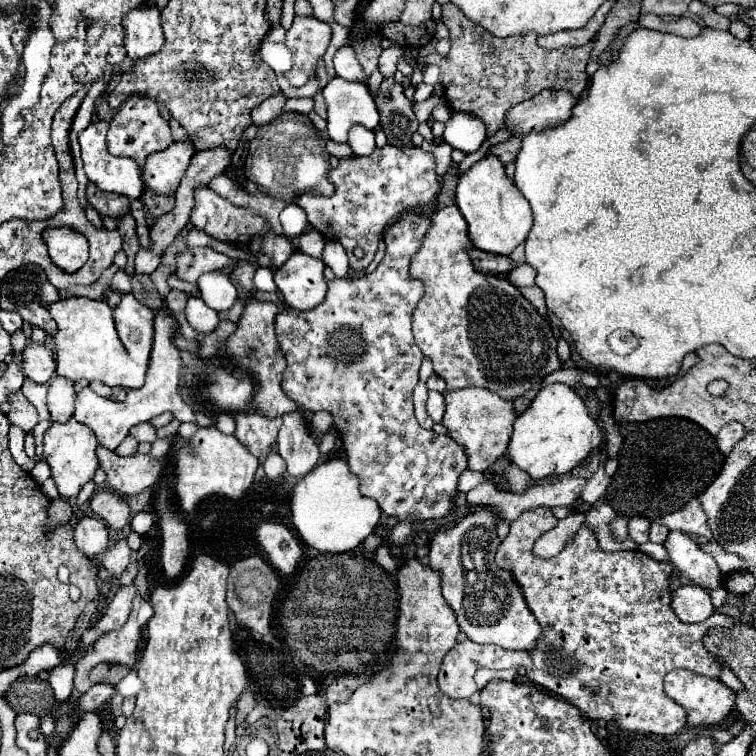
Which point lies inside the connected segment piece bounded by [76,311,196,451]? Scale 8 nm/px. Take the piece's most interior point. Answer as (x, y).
(110, 420)

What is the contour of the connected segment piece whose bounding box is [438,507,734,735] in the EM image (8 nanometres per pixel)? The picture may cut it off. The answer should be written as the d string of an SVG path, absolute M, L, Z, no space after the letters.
M548 507L528 509L522 517L514 519L510 525L508 537L500 543L496 551L496 563L500 569L512 573L514 581L520 585L526 605L530 613L542 627L542 637L536 641L536 649L532 653L524 651L508 651L498 645L472 643L464 639L458 643L442 663L442 671L438 675L440 691L452 699L466 699L477 690L474 676L480 667L494 670L524 667L530 681L560 695L562 699L576 705L588 719L604 719L604 721L620 721L624 731L646 731L656 735L676 735L686 727L686 713L680 705L676 705L670 697L662 695L662 679L672 669L688 669L696 674L720 677L720 663L706 651L702 645L702 635L712 625L734 627L734 619L714 611L702 623L682 623L672 611L672 593L670 593L670 575L672 565L656 561L640 551L620 551L606 553L600 549L596 533L582 525L580 531L568 545L552 559L540 559L534 555L532 547L540 535L550 531L558 519L552 515Z

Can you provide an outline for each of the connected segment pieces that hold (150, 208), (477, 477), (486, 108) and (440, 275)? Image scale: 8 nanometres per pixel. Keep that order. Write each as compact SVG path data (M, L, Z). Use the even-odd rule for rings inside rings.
M146 185L142 189L140 201L144 203L148 217L152 217L152 219L158 219L160 215L166 215L166 213L170 213L174 209L174 195L156 195L156 193L150 193L150 189Z
M466 469L462 475L460 475L460 481L458 481L458 491L462 493L468 493L470 489L478 487L480 483L486 481L486 475L484 473L476 473L476 471L470 471Z
M454 3L442 5L442 21L450 31L452 49L446 57L426 57L426 65L434 61L440 67L440 83L444 85L450 107L480 118L487 128L488 137L504 126L506 112L512 105L530 99L542 89L566 89L574 97L580 97L588 85L586 63L592 51L592 41L580 49L562 47L550 51L536 43L536 33L494 37L480 25L468 21ZM488 51L494 51L494 55L486 55Z
M450 205L438 209L410 265L412 277L424 283L424 297L418 303L412 321L414 339L416 345L422 349L424 357L428 357L434 363L436 375L440 375L446 381L448 391L462 387L486 387L498 393L500 397L514 401L532 385L540 383L546 375L562 367L562 361L556 353L556 337L548 321L540 317L534 305L516 287L512 287L502 277L496 277L492 273L486 275L472 267L468 255L470 247L472 243L468 237L468 227L458 207Z

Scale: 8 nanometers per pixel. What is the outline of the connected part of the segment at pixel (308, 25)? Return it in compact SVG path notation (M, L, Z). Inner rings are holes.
M296 15L292 27L286 31L286 47L292 51L292 71L288 79L294 87L306 85L316 75L318 61L322 59L332 37L330 25L316 17Z

